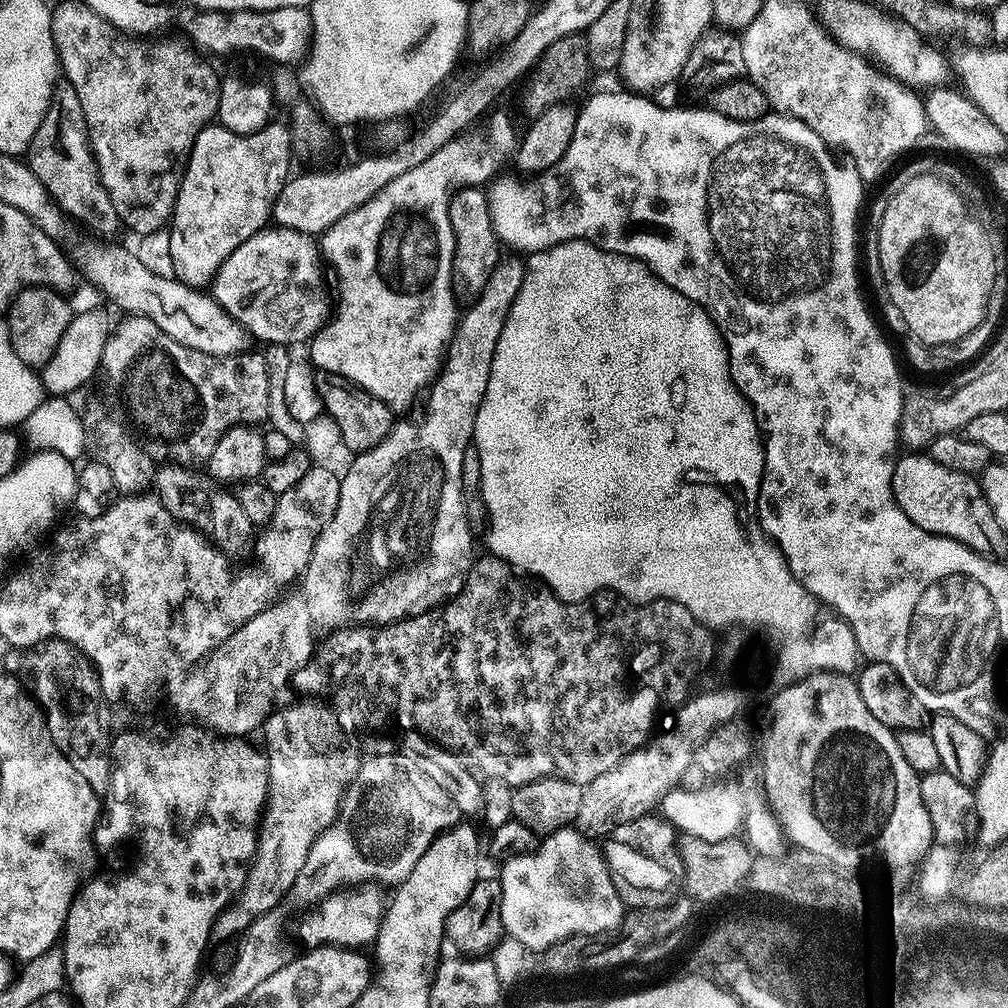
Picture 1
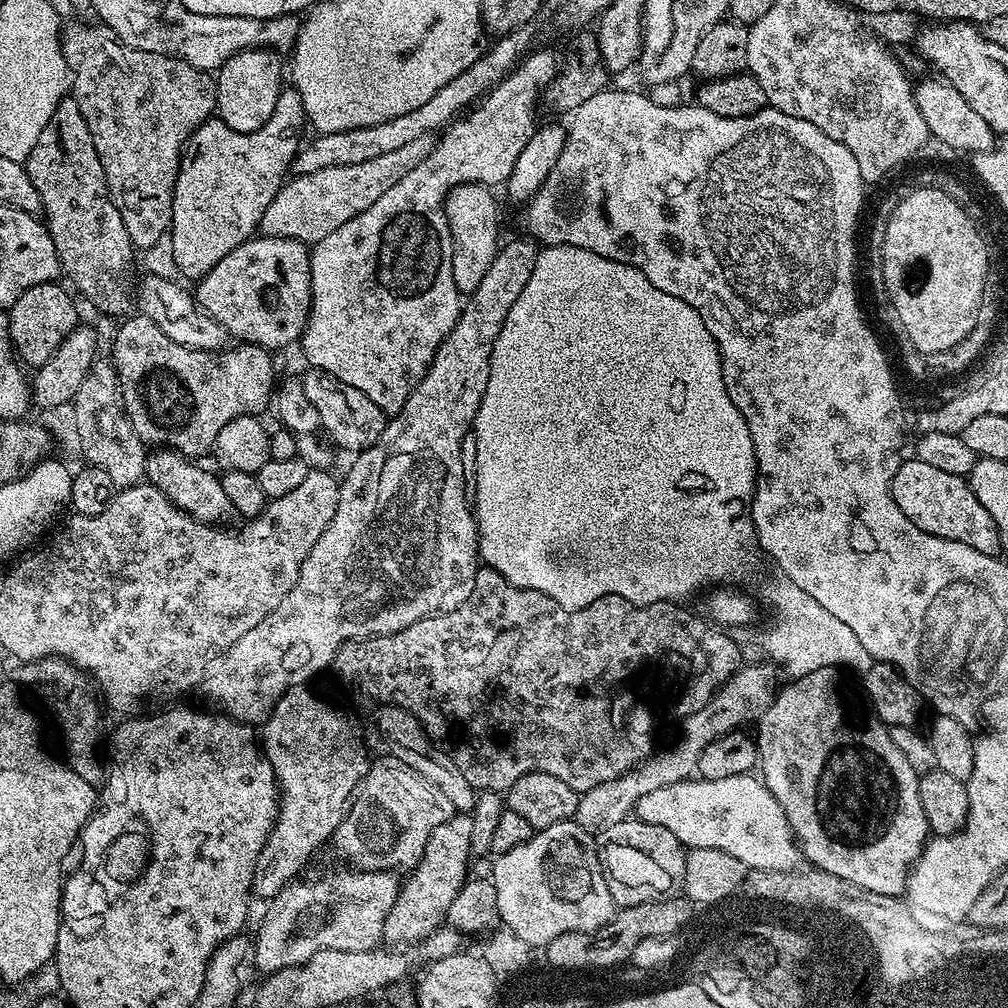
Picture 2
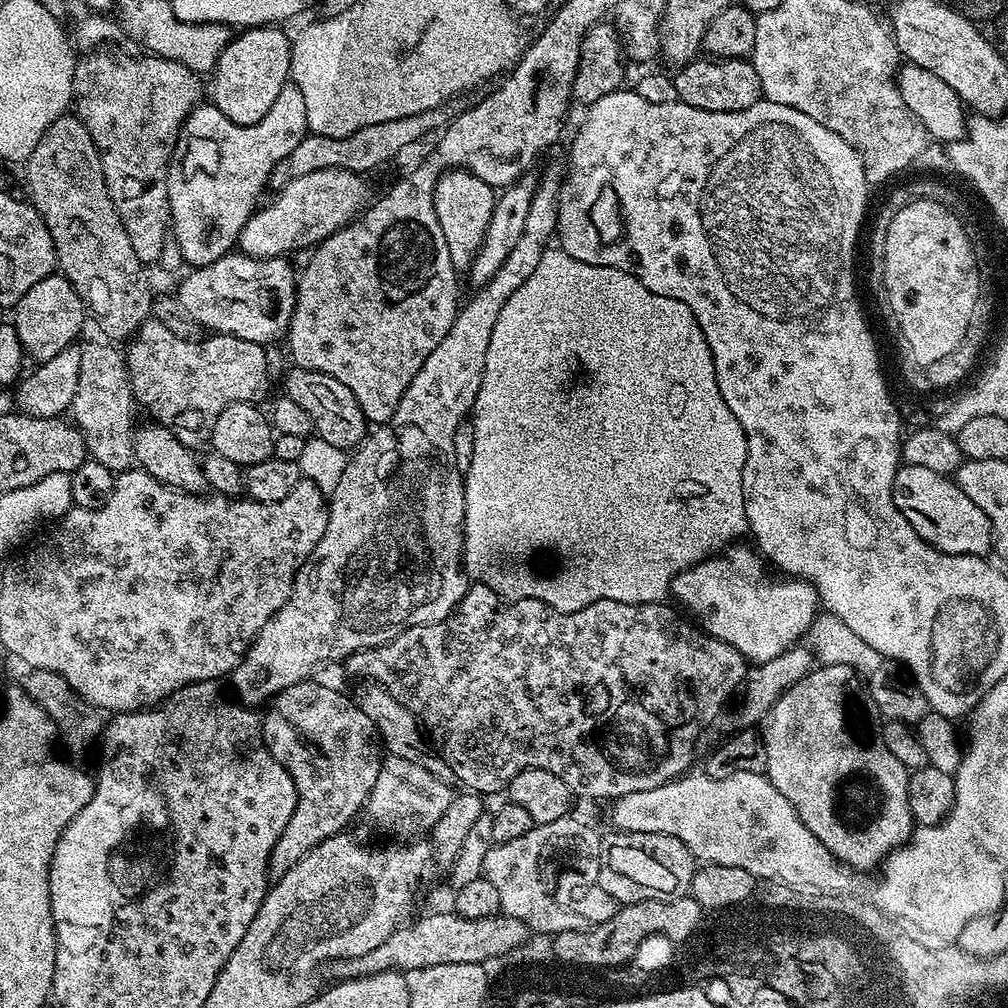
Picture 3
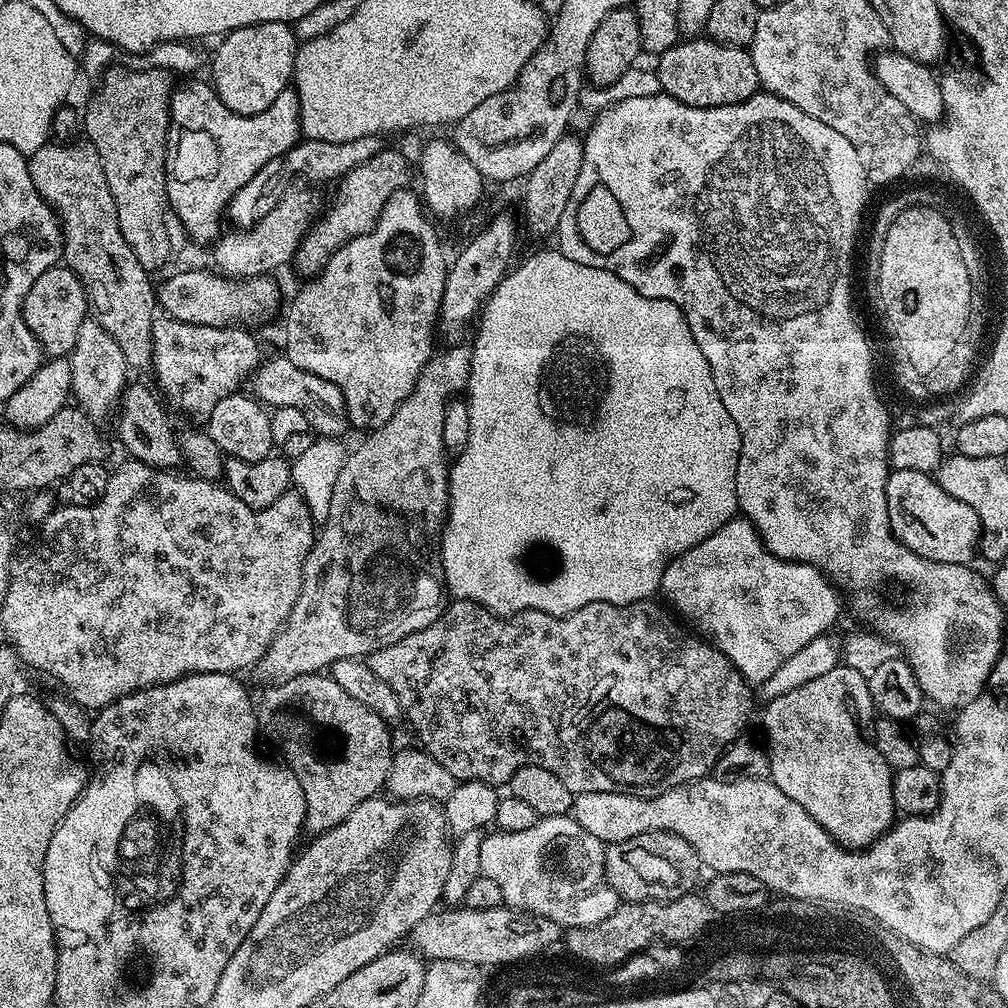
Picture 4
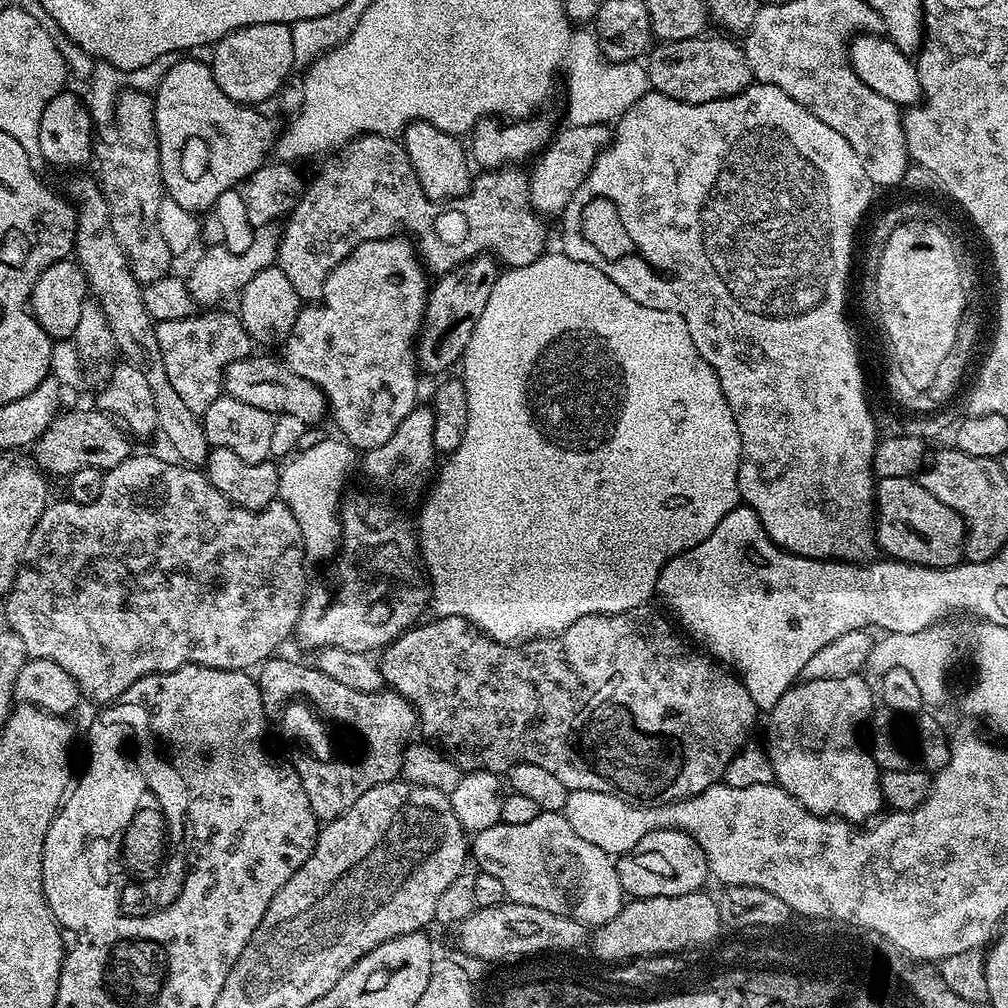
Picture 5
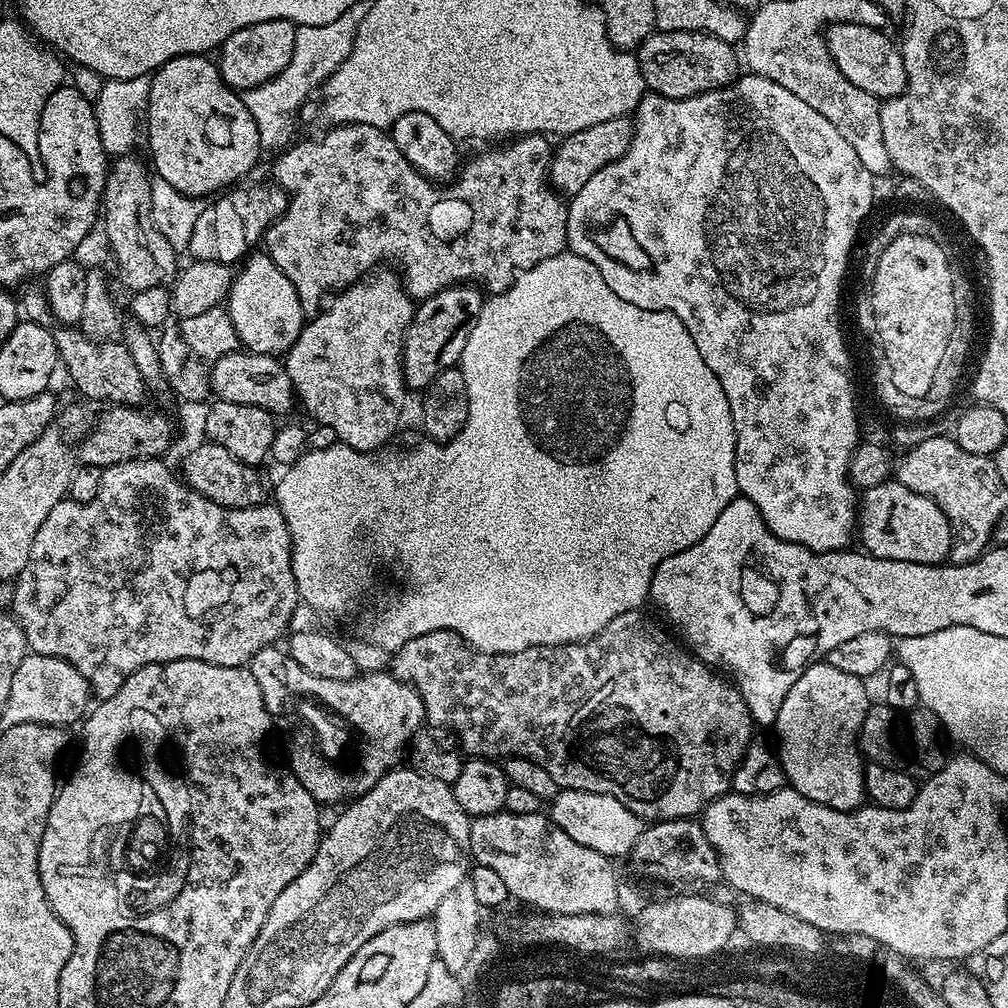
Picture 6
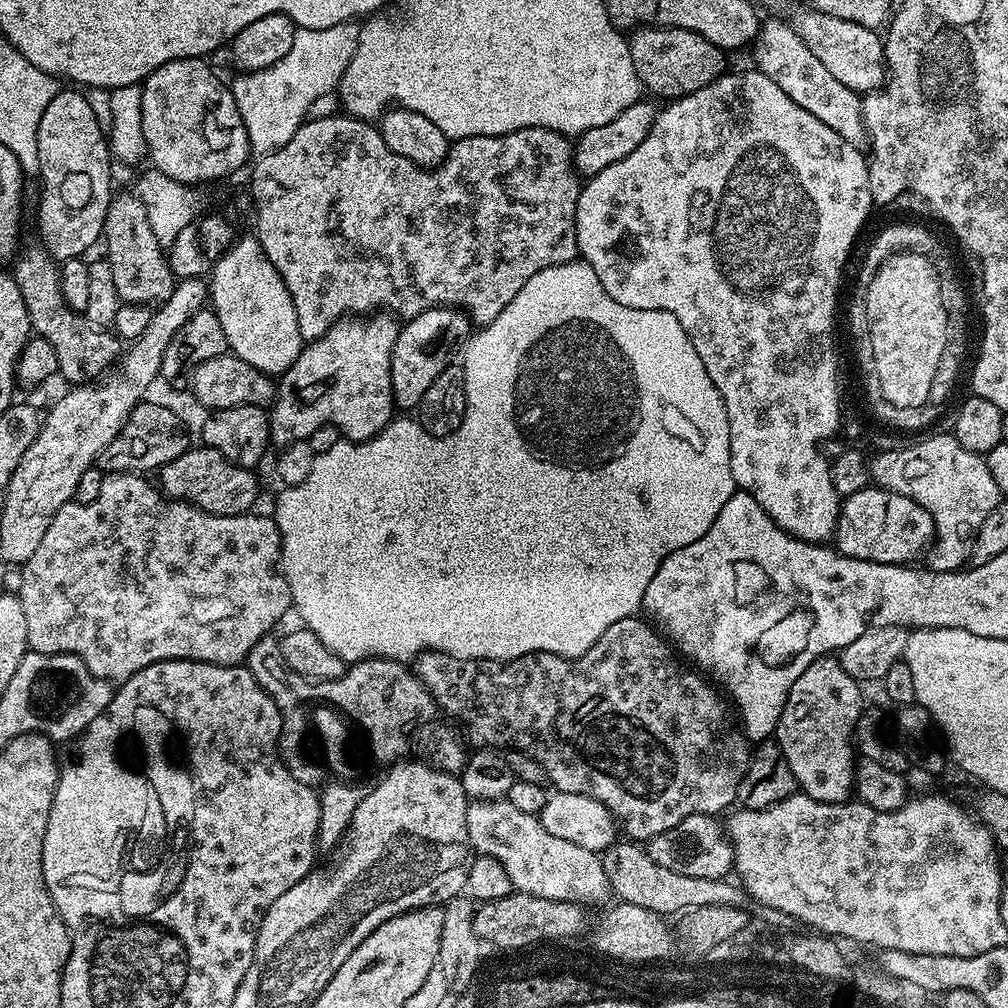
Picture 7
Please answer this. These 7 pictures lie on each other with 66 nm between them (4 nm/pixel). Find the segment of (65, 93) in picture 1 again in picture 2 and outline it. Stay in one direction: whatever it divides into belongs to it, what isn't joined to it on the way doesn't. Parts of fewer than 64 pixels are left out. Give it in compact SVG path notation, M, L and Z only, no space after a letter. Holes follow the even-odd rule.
M65 95L54 110L54 114L50 114L50 122L46 122L42 134L38 134L38 142L34 142L34 150L30 150L26 167L30 180L34 182L34 188L38 190L43 215L48 215L46 227L56 247L63 275L65 277L68 275L86 295L100 296L96 304L102 311L109 312L112 316L123 317L129 311L128 300L122 293L112 292L112 287L119 280L119 274L132 260L134 255L132 239L130 234L126 234L122 214L118 214L112 197L108 194L104 167L98 158L90 126L86 126L86 118L82 118L82 110L78 110L75 96Z

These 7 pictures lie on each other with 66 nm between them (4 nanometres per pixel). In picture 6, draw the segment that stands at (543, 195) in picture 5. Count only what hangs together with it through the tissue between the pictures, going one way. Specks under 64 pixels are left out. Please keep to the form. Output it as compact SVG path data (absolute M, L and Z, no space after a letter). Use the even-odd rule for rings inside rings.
M628 116L610 118L610 122L598 122L595 126L586 126L586 130L578 130L574 134L563 137L555 145L552 154L552 165L548 171L548 178L553 188L560 193L561 197L571 198L598 174L610 162L618 162L622 154L632 141L634 124Z

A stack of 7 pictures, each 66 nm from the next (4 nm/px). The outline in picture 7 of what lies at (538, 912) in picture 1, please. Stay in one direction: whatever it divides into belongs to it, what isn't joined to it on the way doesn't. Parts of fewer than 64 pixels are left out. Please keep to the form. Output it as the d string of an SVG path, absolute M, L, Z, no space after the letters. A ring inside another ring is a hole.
M508 799L473 800L466 810L466 830L468 843L473 853L482 856L493 856L502 862L506 874L510 874L510 882L517 892L537 895L538 898L556 899L558 902L570 902L583 906L603 905L604 899L610 896L610 889L603 869L601 857L590 850L582 850L582 846L574 846L574 842L566 842L548 833L542 826L539 816L525 814L515 806L510 806Z

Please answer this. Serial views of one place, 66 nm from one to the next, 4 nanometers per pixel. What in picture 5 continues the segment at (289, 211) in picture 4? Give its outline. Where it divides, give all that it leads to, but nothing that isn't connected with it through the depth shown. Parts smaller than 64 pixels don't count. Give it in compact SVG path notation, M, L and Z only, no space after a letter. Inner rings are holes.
M267 226L257 228L254 234L254 242L242 254L234 254L223 244L214 244L205 247L204 253L196 260L196 265L192 268L192 273L186 276L188 289L192 294L193 301L200 306L216 306L219 300L224 300L227 296L235 297L237 293L247 286L250 278L262 270L273 267L278 260L278 249L280 246L280 232L275 227Z

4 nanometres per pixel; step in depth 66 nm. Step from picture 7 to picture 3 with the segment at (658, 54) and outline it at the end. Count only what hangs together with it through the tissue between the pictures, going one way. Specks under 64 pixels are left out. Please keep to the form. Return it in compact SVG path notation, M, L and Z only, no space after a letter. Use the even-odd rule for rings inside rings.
M697 58L689 64L679 65L675 69L672 81L676 87L676 99L679 103L711 112L750 110L750 106L754 106L764 95L762 82L758 82L758 70L754 70L752 61L748 58L742 60Z

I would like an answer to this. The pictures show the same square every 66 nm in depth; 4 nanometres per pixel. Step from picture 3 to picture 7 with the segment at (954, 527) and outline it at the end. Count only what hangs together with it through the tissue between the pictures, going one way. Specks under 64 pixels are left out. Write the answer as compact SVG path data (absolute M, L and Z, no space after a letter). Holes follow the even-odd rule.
M869 486L843 497L834 533L834 547L841 556L866 562L906 564L925 555L936 538L934 518L918 502L879 486Z

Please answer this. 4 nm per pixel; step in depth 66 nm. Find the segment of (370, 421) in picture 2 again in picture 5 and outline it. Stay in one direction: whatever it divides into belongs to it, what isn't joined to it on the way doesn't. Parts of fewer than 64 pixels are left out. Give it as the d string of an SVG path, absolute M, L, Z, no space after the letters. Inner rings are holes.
M253 354L234 362L224 372L224 392L249 406L258 406L278 417L282 414L294 414L294 418L302 418L305 426L315 425L326 416L324 391L314 382L302 378L302 374L294 374L283 359L272 356Z

